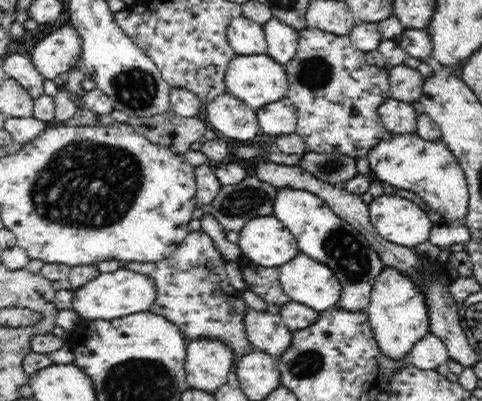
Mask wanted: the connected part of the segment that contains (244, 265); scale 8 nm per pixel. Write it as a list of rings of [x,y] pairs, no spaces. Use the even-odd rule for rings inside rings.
[[[243,255],[236,261],[242,271],[246,289],[274,305],[284,305],[290,300],[279,282],[279,268],[262,267]]]

